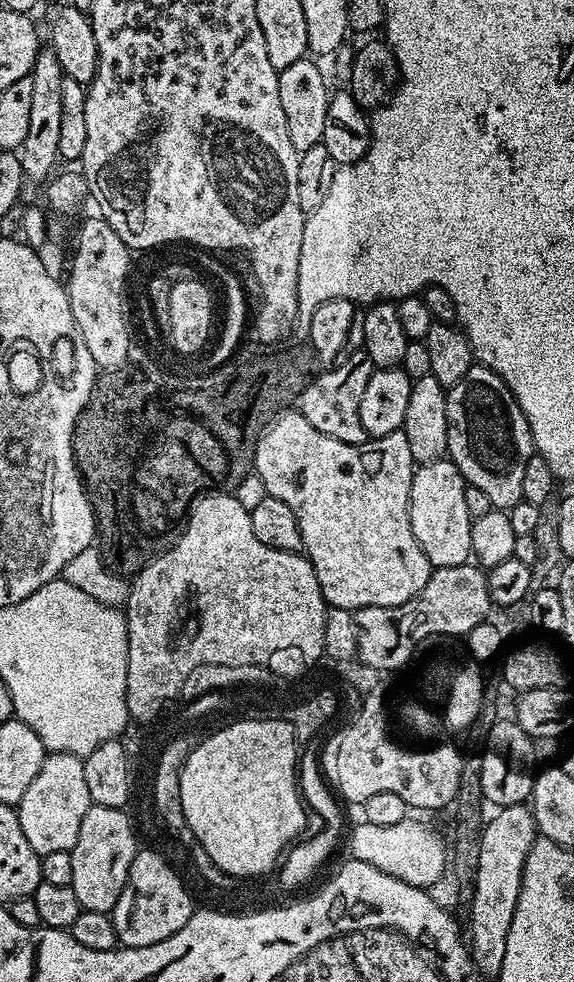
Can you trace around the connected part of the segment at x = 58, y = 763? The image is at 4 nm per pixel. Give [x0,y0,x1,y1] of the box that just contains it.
[16,752,92,857]

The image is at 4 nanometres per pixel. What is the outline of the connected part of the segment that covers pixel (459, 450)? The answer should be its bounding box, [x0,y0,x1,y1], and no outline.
[444,363,534,510]

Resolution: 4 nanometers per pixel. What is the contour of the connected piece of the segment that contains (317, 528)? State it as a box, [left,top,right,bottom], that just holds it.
[255,410,434,610]

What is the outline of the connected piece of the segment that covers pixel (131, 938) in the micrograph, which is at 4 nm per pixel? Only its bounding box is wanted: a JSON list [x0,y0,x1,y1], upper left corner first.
[110,847,193,948]

